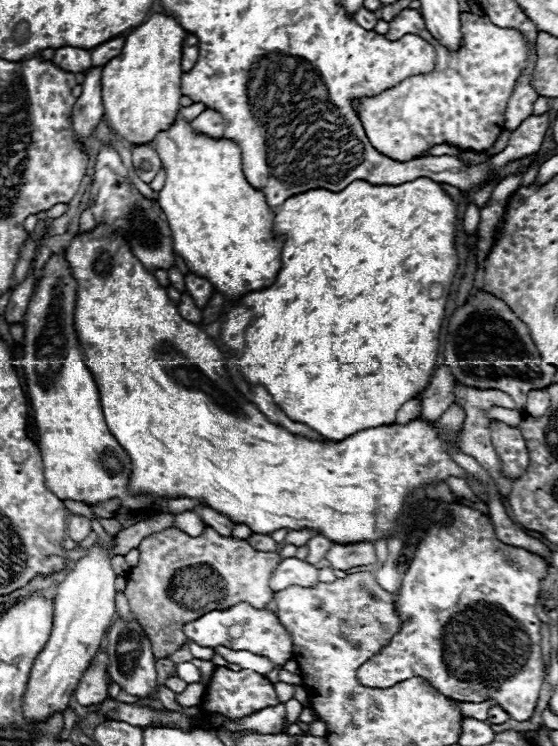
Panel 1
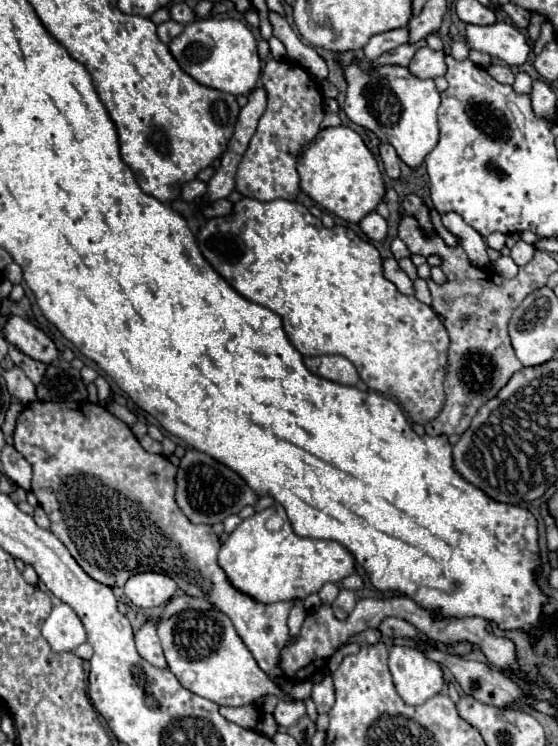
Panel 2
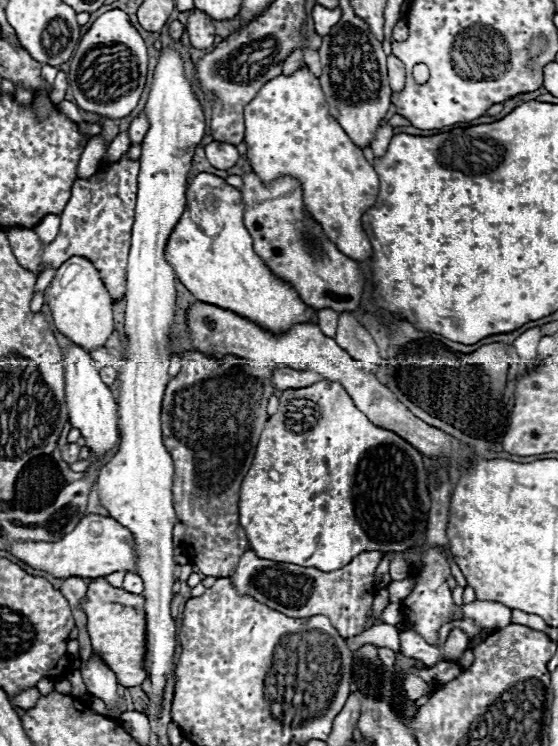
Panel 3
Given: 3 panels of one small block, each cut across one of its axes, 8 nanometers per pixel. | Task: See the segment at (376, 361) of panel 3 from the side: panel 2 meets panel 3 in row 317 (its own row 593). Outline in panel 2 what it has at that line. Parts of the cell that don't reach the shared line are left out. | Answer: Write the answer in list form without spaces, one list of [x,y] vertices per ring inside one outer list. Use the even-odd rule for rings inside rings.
[[[340,590],[338,598],[332,602],[332,610],[334,610],[334,616],[338,620],[344,620],[348,618],[348,614],[354,610],[354,604],[356,604],[356,596],[352,590]]]

